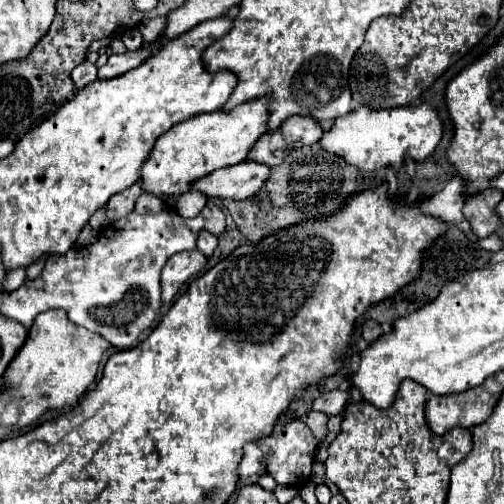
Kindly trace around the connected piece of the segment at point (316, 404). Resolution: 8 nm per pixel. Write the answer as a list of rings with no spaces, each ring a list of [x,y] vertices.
[[[335,389],[335,391],[323,393],[321,397],[313,399],[311,409],[313,409],[313,411],[321,411],[321,413],[325,413],[325,415],[337,415],[337,413],[341,413],[341,409],[345,407],[345,401],[347,401],[347,391]]]

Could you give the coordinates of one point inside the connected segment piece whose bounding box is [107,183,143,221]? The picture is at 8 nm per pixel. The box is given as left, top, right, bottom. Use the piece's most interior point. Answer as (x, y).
(120, 205)

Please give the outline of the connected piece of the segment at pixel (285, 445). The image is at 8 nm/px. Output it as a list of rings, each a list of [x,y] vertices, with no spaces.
[[[293,419],[289,423],[285,423],[283,427],[275,429],[271,435],[257,439],[257,445],[261,447],[263,455],[265,455],[265,465],[267,465],[267,473],[279,483],[279,485],[287,485],[287,487],[301,487],[309,483],[309,475],[311,475],[311,465],[315,461],[315,449],[317,449],[317,441],[313,439],[313,433],[309,431],[309,427],[305,427],[303,421]]]

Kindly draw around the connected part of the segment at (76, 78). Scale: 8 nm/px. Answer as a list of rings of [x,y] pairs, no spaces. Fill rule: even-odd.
[[[83,61],[81,65],[77,65],[73,71],[71,71],[71,79],[75,83],[75,89],[81,89],[93,81],[97,81],[97,67],[89,61]]]

